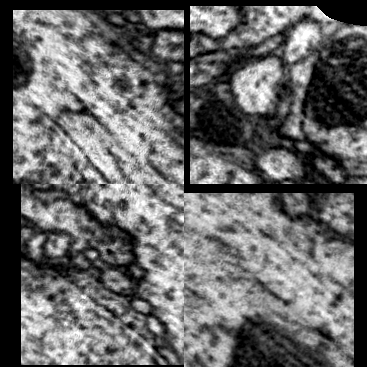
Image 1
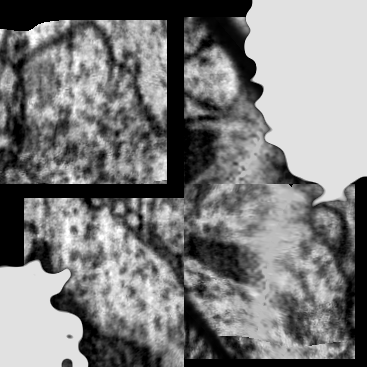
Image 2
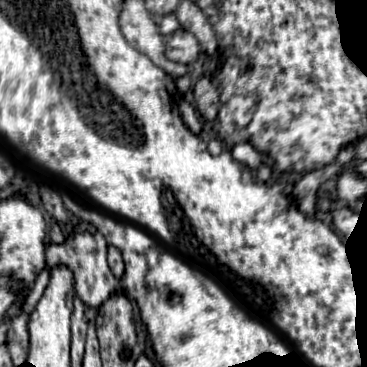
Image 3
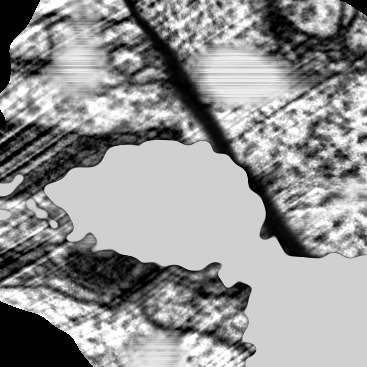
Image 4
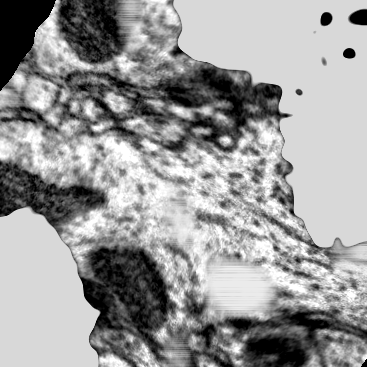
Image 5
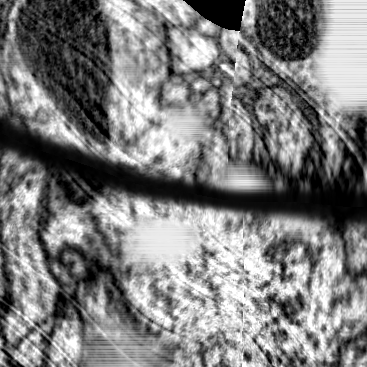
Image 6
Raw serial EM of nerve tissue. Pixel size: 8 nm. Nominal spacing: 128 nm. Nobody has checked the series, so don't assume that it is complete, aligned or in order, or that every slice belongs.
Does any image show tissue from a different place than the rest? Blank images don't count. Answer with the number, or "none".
none

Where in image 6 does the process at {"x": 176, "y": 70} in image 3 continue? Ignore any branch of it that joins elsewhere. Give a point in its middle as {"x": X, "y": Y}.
{"x": 176, "y": 91}

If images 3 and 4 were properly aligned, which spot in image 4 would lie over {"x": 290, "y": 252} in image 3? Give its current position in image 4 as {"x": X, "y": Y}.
{"x": 334, "y": 103}

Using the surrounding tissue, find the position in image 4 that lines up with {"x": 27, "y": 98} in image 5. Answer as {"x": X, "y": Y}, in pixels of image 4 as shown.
{"x": 47, "y": 49}

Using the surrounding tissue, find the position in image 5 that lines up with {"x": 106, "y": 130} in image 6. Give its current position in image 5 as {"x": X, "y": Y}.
{"x": 49, "y": 204}

